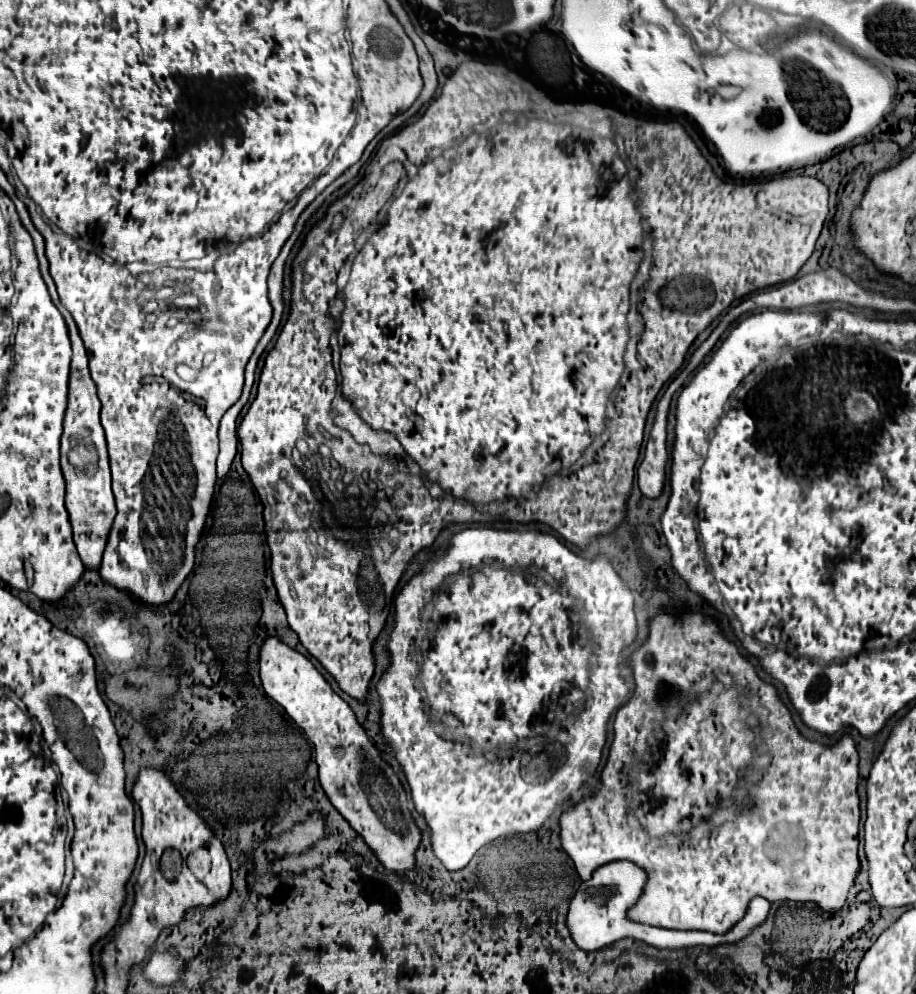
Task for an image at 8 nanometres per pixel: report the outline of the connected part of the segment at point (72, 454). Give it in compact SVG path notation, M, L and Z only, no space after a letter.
M76 352L70 364L70 396L60 442L60 464L66 480L66 510L74 530L74 544L88 568L98 568L106 538L116 516L114 496L110 488L110 466L106 452L104 428L100 424L100 400L88 372L88 354Z

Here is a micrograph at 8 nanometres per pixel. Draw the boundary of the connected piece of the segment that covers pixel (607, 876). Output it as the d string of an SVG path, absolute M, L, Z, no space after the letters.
M608 862L600 868L596 868L596 872L592 874L592 878L588 882L582 882L582 886L578 888L578 892L574 894L572 902L570 902L570 912L568 912L568 928L570 934L574 938L574 942L578 944L578 948L582 950L598 950L604 948L616 940L622 940L626 936L632 936L636 940L642 940L650 946L656 948L666 948L666 950L674 950L674 948L690 948L690 946L716 946L716 944L726 944L726 942L738 942L740 938L744 938L754 926L762 924L768 916L770 910L770 902L764 900L762 896L754 896L748 904L748 912L744 914L744 920L740 920L738 924L734 924L734 928L730 928L724 934L714 934L714 932L704 932L704 930L668 930L668 928L652 928L650 924L640 924L628 918L628 912L632 910L632 906L636 904L636 900L642 896L644 892L644 884L648 882L648 874L644 872L644 868L640 868L634 862Z

